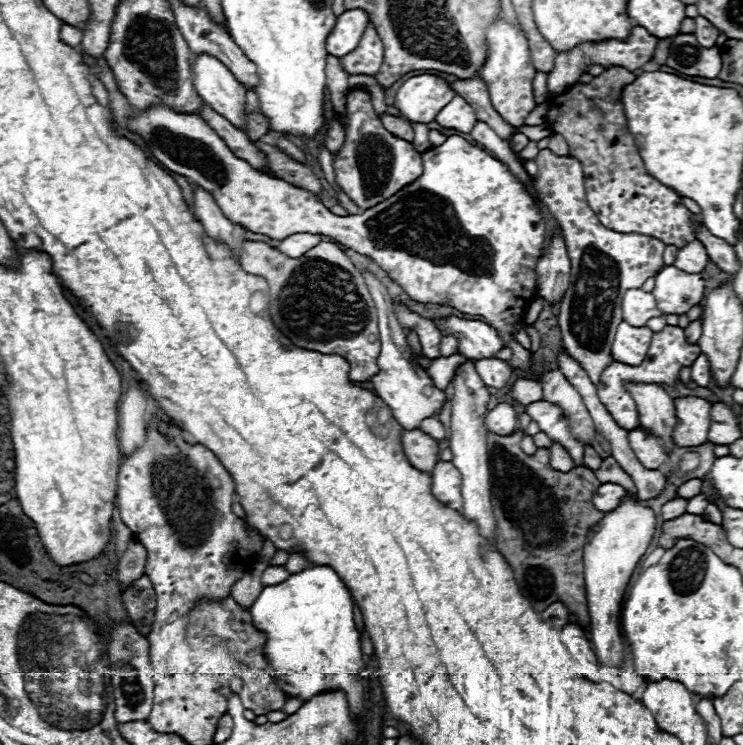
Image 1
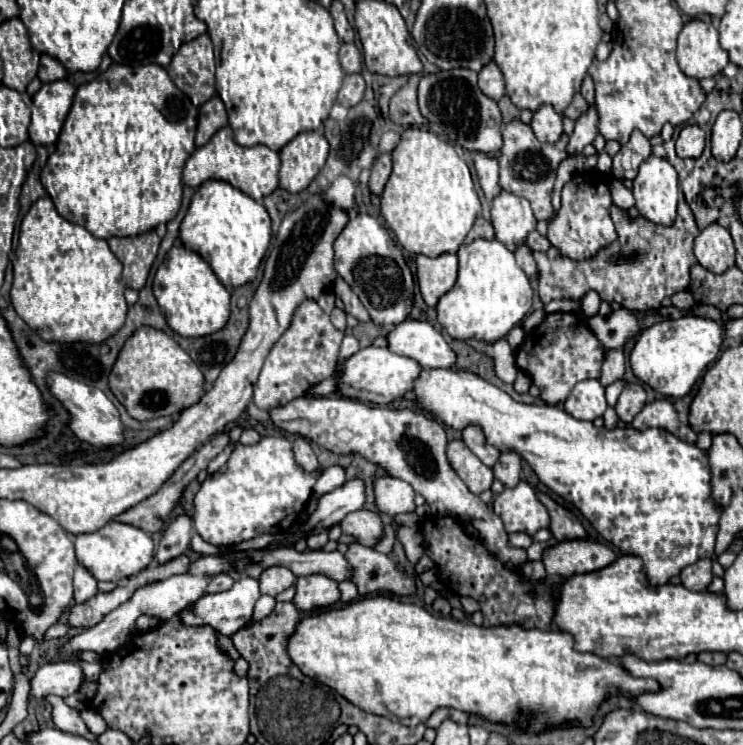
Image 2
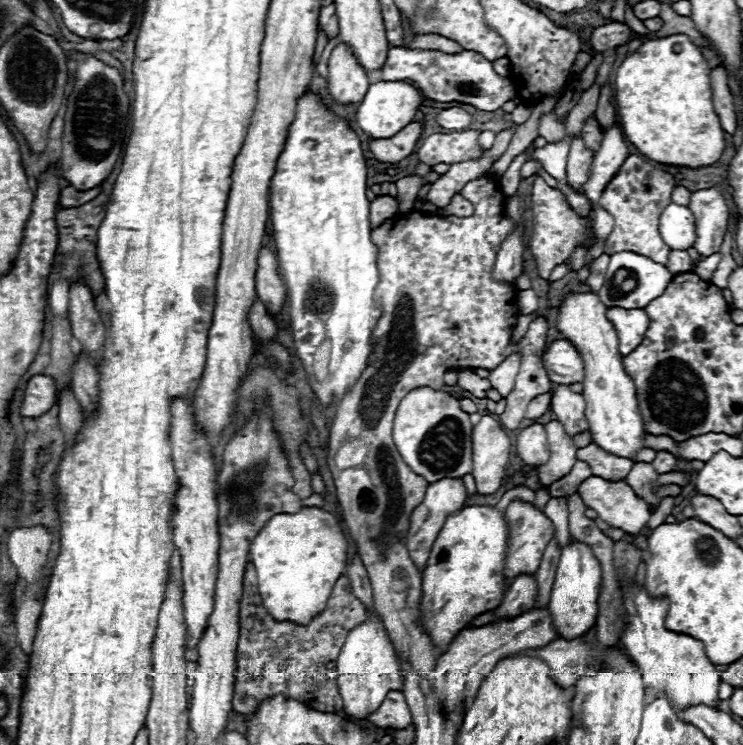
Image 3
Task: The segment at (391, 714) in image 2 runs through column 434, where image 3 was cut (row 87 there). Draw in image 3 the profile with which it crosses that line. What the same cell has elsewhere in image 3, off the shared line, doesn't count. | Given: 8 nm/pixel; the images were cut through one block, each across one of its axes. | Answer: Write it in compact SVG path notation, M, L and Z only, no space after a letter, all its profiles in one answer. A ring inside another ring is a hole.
M684 36L644 42L616 70L616 114L626 138L650 160L666 166L704 168L720 160L726 138L710 94L710 64Z

